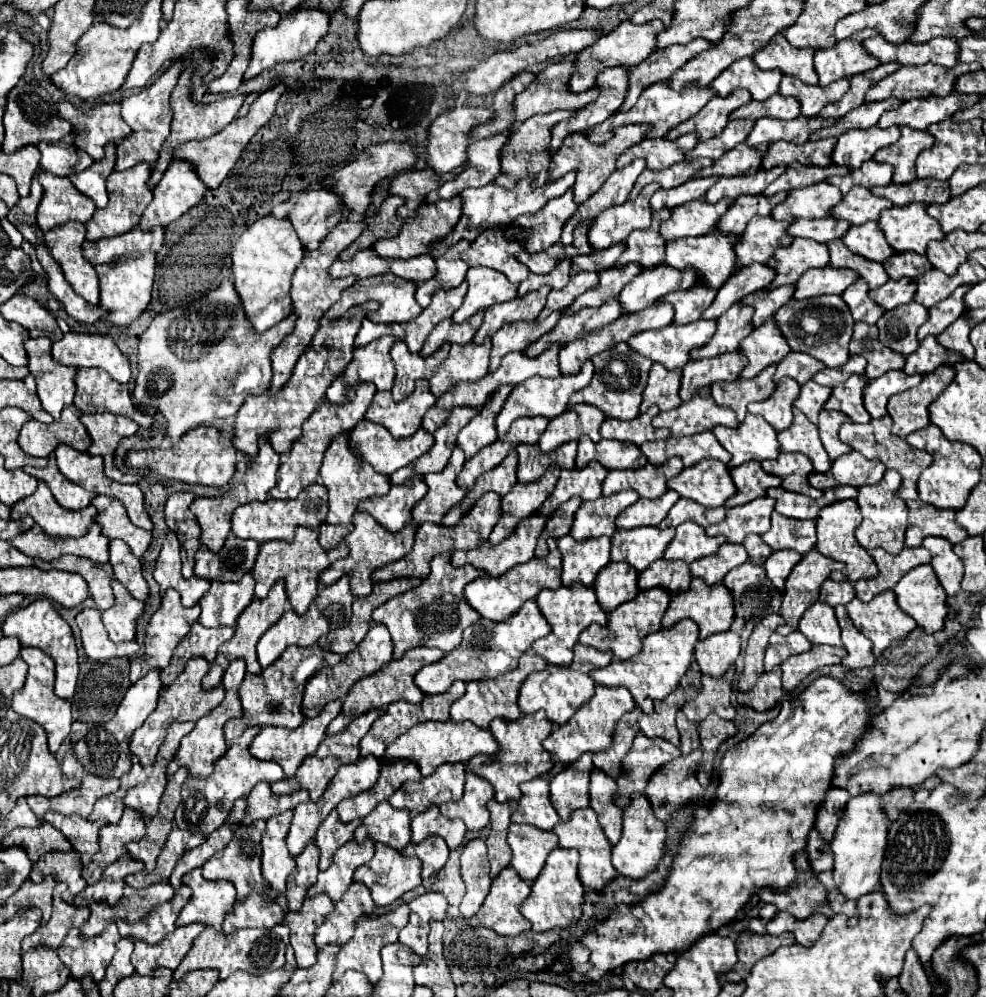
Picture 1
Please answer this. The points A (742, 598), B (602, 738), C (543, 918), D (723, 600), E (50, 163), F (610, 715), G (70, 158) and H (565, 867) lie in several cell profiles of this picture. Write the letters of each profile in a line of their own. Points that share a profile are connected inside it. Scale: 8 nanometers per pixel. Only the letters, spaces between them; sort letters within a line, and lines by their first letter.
A
B F
C H
D
E G

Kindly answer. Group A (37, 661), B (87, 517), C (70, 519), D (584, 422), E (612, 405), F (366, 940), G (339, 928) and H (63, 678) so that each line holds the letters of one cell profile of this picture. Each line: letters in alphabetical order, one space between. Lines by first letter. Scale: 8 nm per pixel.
A
B C
D
E
F
G
H

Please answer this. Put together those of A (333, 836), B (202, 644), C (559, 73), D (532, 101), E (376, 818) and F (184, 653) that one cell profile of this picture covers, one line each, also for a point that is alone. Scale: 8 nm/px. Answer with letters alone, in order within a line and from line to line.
A
B F
C D
E

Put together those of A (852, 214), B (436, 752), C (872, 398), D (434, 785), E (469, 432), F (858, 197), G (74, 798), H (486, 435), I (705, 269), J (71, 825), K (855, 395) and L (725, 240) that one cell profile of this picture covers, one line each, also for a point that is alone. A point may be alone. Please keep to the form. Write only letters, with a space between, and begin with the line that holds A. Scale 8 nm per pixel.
A F
B
C
D
E H
G
I L
J
K

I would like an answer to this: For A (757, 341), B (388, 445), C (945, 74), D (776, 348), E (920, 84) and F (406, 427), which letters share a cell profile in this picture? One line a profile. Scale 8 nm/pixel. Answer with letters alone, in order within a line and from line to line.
A D
B
C E
F

